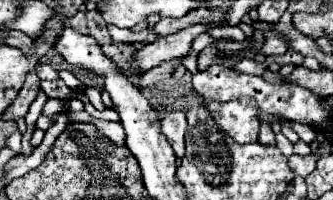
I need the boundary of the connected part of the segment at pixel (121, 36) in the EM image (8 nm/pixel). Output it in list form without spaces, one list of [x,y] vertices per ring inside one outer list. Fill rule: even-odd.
[[[108,25],[107,26],[108,31],[114,39],[114,41],[120,43],[133,43],[133,42],[139,42],[144,43],[146,41],[146,38],[149,34],[148,30],[142,30],[140,32],[133,32],[130,29],[127,28],[119,28],[115,25]]]

